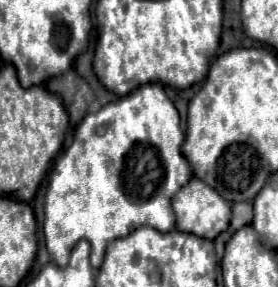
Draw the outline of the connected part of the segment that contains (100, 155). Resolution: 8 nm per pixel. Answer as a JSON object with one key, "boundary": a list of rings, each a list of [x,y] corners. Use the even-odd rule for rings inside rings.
{"boundary":[[[159,82],[143,84],[137,92],[109,102],[81,120],[75,130],[73,144],[55,162],[45,194],[45,243],[57,266],[65,266],[69,262],[69,252],[79,240],[87,240],[91,244],[91,266],[99,270],[105,258],[105,248],[113,240],[133,232],[133,228],[151,226],[159,232],[175,228],[171,198],[177,188],[191,180],[189,162],[181,156],[185,134],[179,124],[179,112]]]}

